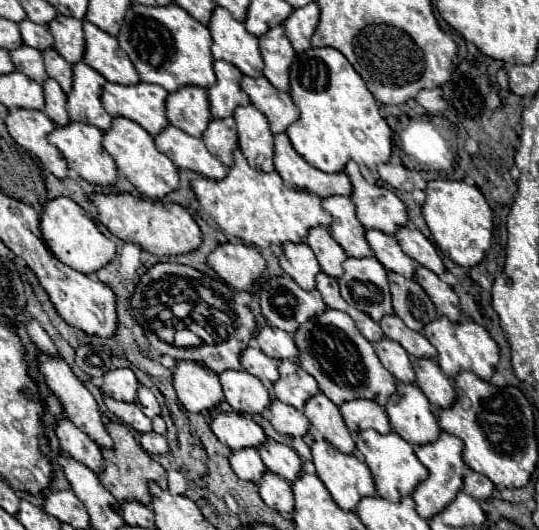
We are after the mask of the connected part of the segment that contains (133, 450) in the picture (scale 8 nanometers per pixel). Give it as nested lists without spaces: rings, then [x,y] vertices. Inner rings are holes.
[[[108,423],[108,433],[114,439],[114,449],[102,449],[102,455],[106,459],[106,473],[102,473],[100,481],[102,485],[122,503],[122,501],[138,501],[146,507],[150,507],[150,493],[148,493],[148,481],[156,481],[162,489],[168,489],[168,477],[160,463],[156,463],[134,439],[130,429],[122,423]]]

